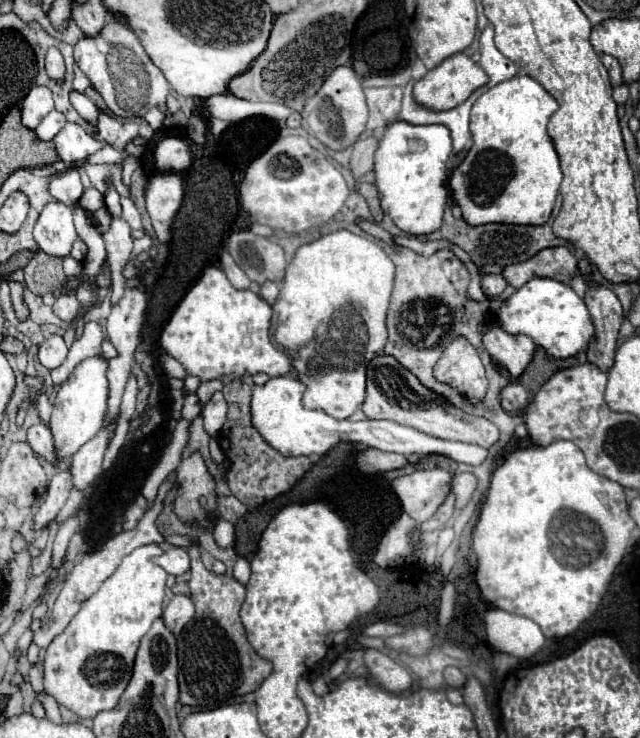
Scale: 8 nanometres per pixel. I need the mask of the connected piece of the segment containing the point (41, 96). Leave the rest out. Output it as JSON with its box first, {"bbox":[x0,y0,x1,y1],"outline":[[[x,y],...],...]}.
{"bbox":[21,86,53,130],"outline":[[[35,86],[29,90],[29,94],[25,96],[23,102],[23,110],[21,110],[21,118],[23,124],[31,130],[35,130],[41,120],[47,116],[47,112],[53,110],[53,94],[47,86]]]}

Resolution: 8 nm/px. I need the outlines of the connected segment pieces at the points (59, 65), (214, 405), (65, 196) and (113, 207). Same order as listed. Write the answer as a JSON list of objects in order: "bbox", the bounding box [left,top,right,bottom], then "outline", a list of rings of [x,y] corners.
[{"bbox":[45,48,65,82],"outline":[[[49,48],[47,50],[47,58],[45,58],[45,70],[51,78],[55,78],[57,82],[63,80],[65,74],[65,64],[63,64],[63,56],[57,48]]]},{"bbox":[201,392,227,436],"outline":[[[215,392],[211,396],[211,400],[203,406],[203,412],[201,412],[205,430],[209,432],[209,436],[215,436],[221,430],[225,416],[227,416],[227,402],[221,392]]]},{"bbox":[47,166,83,204],"outline":[[[77,166],[67,168],[67,170],[61,172],[61,174],[51,176],[51,178],[49,178],[49,184],[47,184],[47,192],[49,192],[55,200],[59,200],[59,202],[75,204],[75,202],[81,198],[81,192],[83,192]]]},{"bbox":[105,188,123,218],"outline":[[[113,188],[105,192],[105,204],[107,204],[107,210],[111,212],[111,216],[121,218],[123,208],[121,208],[121,202],[119,202],[119,194],[117,194]]]}]

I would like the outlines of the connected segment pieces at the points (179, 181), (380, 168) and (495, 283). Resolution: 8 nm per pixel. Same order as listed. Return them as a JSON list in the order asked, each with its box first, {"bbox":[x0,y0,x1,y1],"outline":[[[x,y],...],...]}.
[{"bbox":[145,172,183,244],"outline":[[[173,172],[153,176],[145,188],[145,200],[157,240],[169,244],[171,224],[183,200],[183,178]]]},{"bbox":[375,120,453,236],"outline":[[[391,120],[375,148],[375,186],[381,206],[391,220],[411,236],[431,234],[441,228],[449,200],[449,158],[453,152],[451,132],[443,124],[415,126]]]},{"bbox":[481,274,507,296],"outline":[[[483,274],[481,288],[487,296],[499,296],[507,288],[507,280],[501,274]]]}]

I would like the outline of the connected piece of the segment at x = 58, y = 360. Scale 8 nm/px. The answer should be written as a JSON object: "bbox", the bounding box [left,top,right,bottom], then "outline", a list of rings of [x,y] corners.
{"bbox":[37,334,69,370],"outline":[[[53,334],[53,336],[49,336],[49,338],[39,346],[37,358],[39,358],[39,362],[41,362],[45,368],[53,370],[53,368],[57,368],[57,366],[63,364],[63,360],[67,358],[67,352],[69,352],[69,350],[67,350],[63,338]]]}

